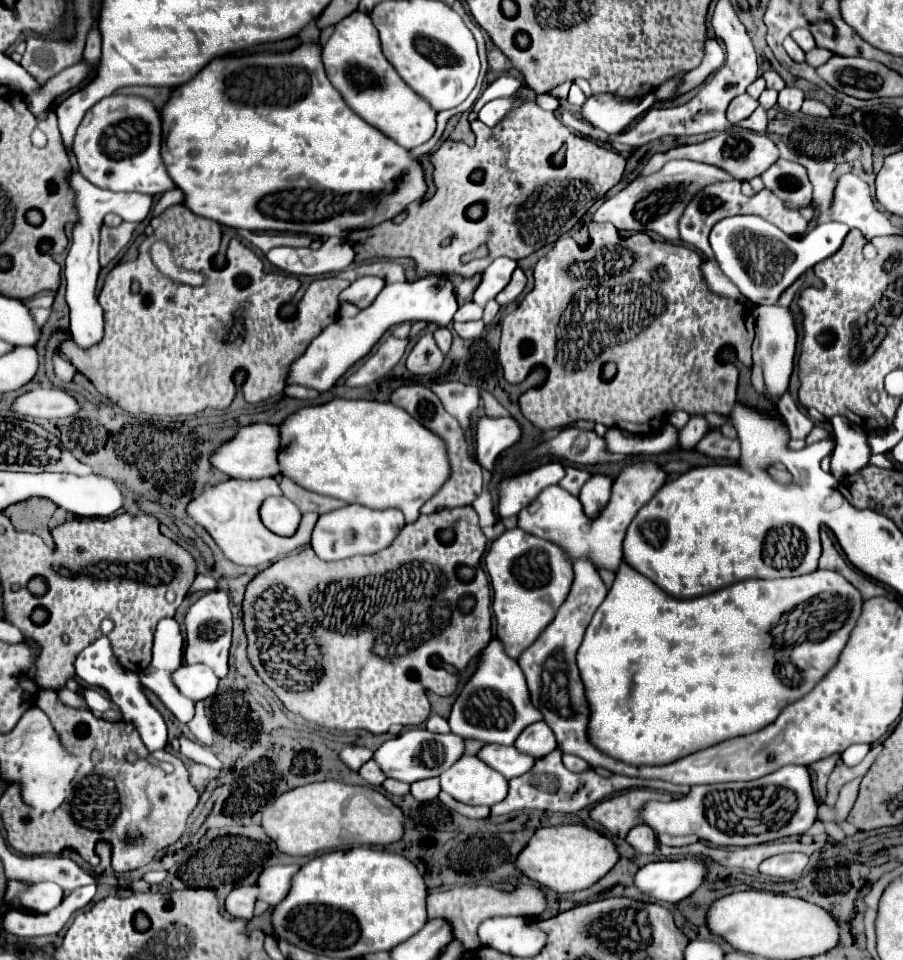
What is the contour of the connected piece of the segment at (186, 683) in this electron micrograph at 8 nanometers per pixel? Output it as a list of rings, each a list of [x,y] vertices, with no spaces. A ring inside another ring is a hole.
[[[181,665],[171,675],[179,693],[189,697],[191,701],[203,701],[215,693],[219,679],[205,665]]]

